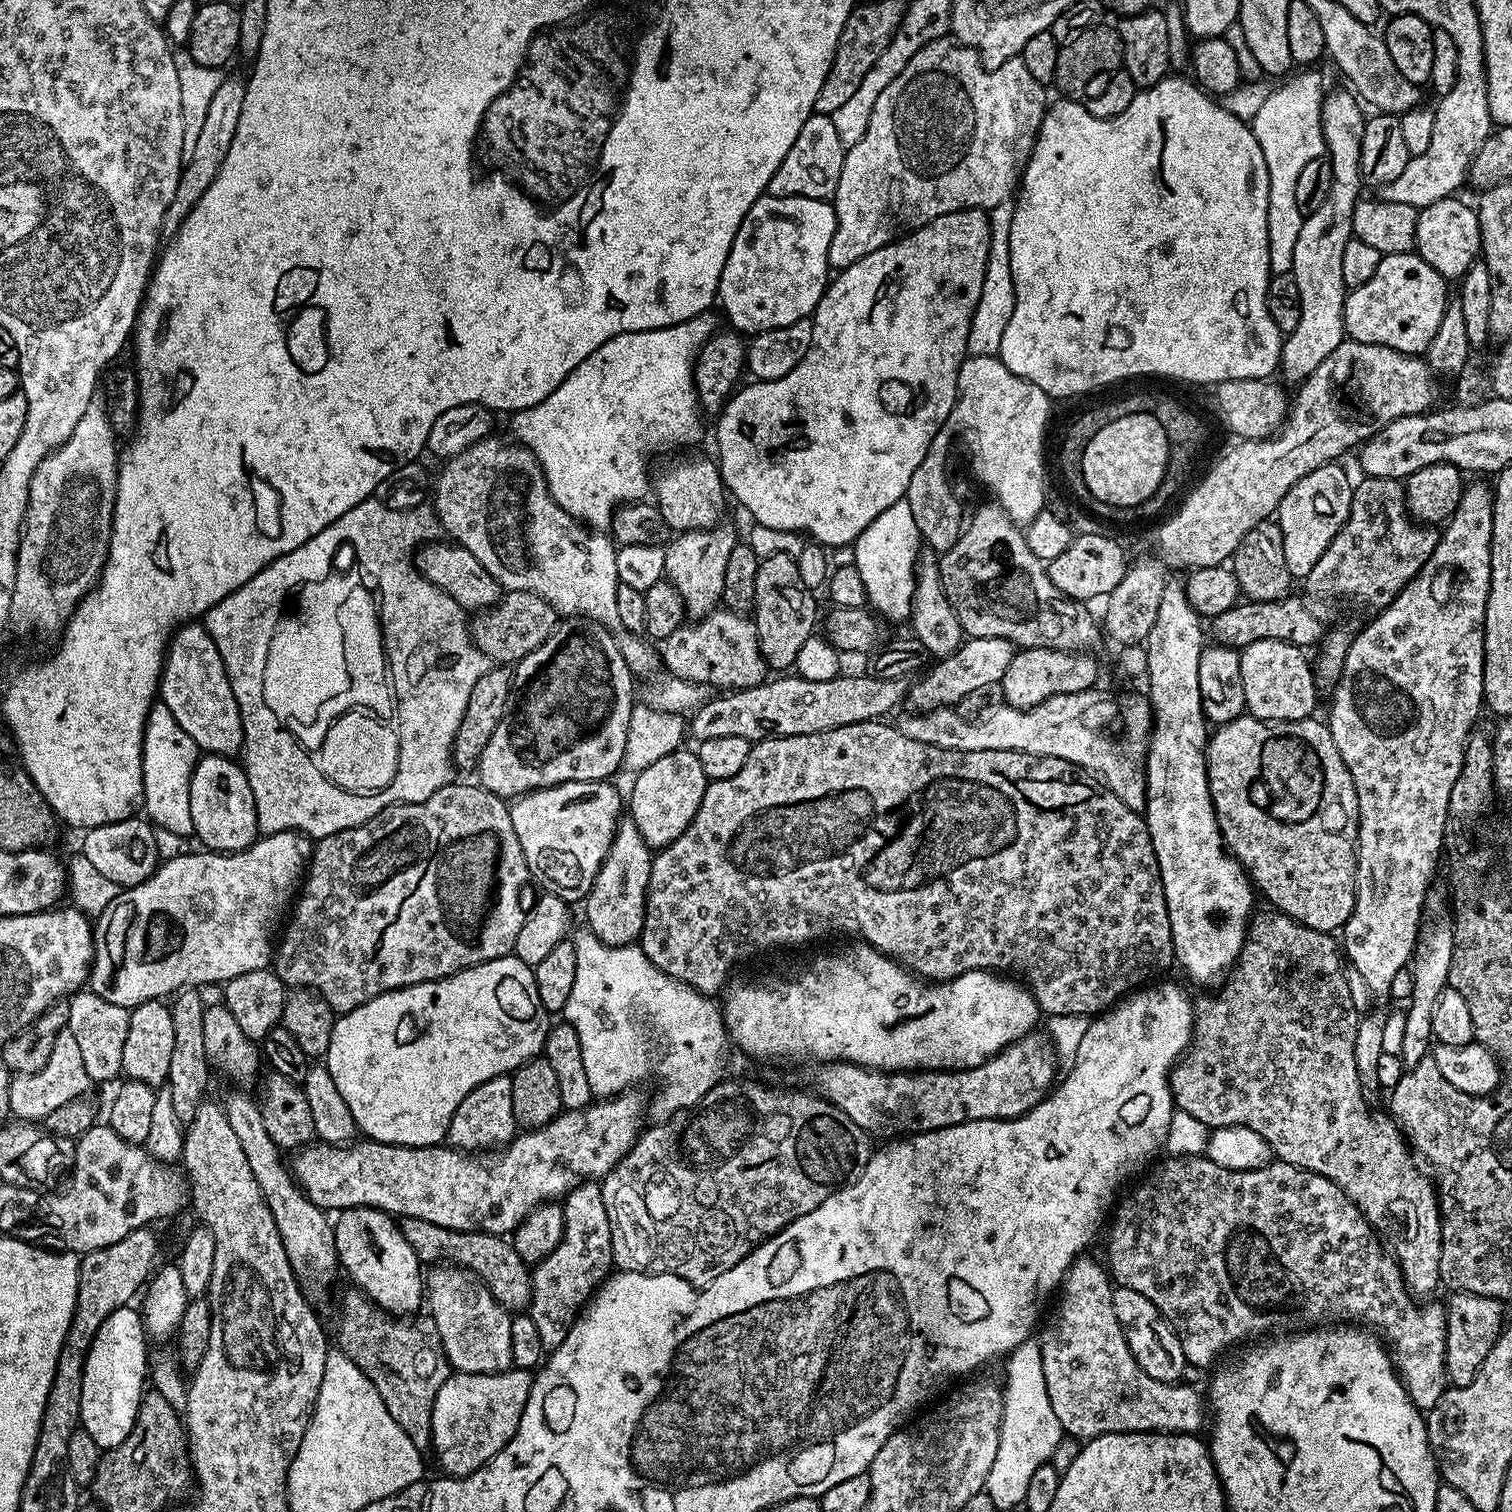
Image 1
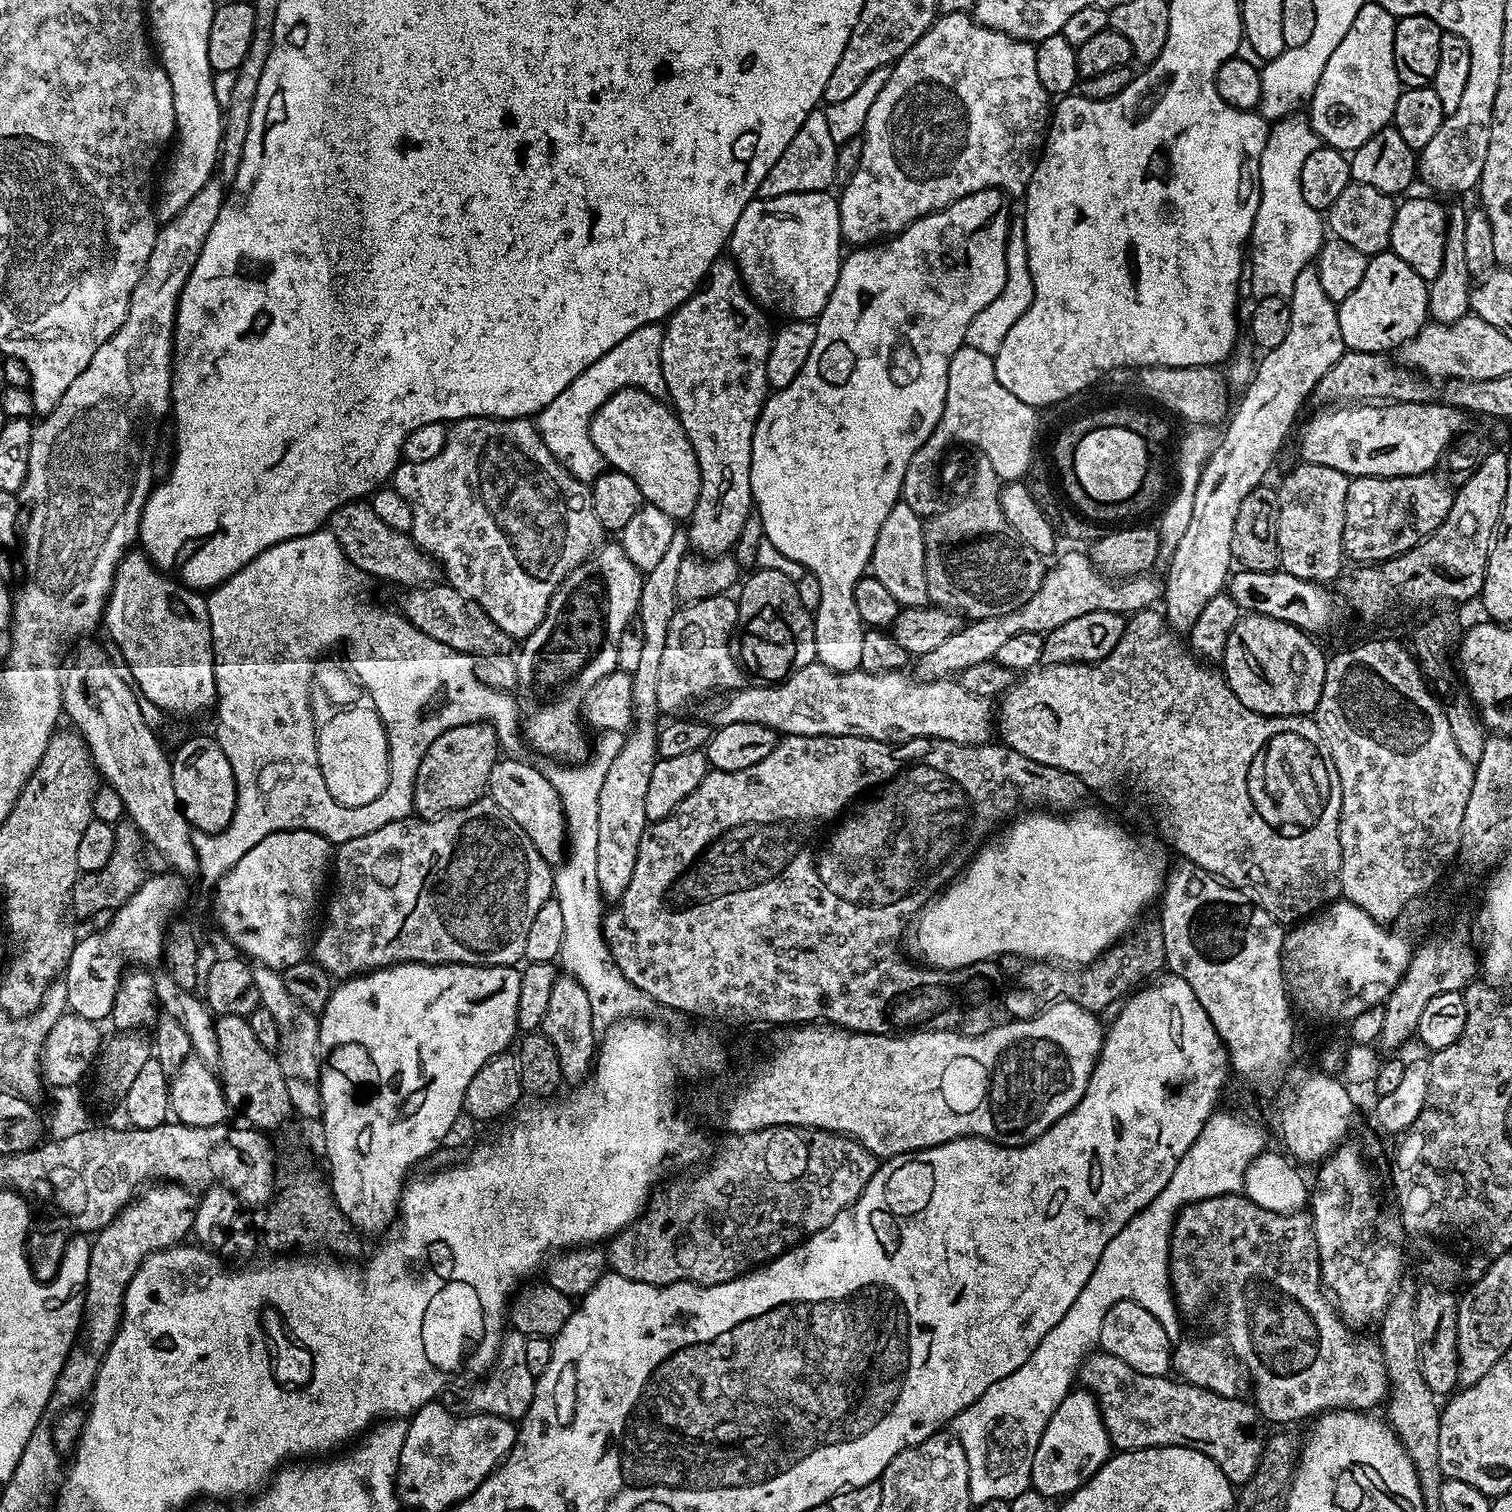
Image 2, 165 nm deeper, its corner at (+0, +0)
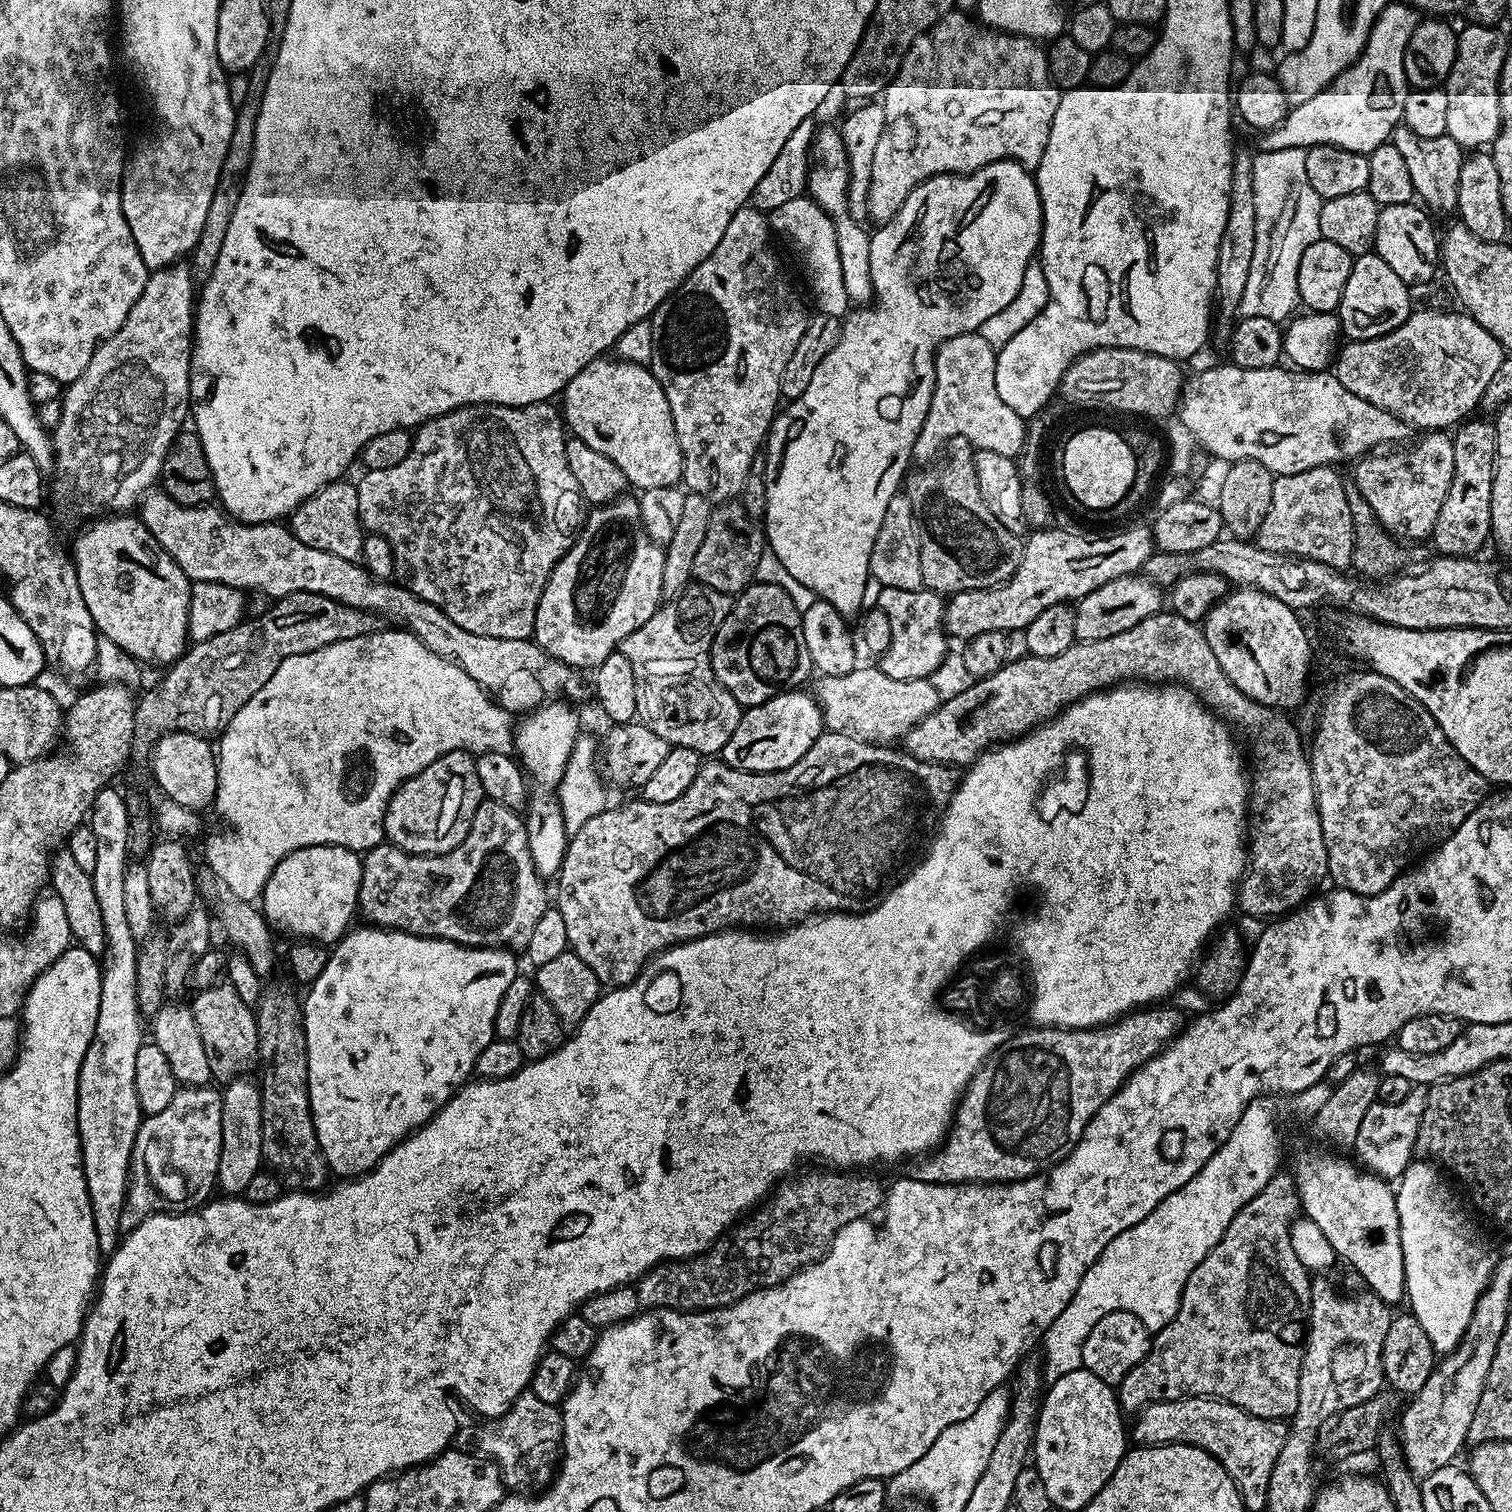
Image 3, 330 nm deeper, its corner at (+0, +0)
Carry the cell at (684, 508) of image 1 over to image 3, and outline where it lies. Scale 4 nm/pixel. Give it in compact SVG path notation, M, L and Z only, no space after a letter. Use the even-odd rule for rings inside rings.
M601 358L590 362L565 386L562 393L562 419L567 431L575 439L594 446L598 454L606 454L622 474L626 474L631 487L636 490L666 486L675 488L684 479L684 468L680 466L678 434L672 431L670 402L664 400L662 386L650 375L642 364L632 365L628 360Z

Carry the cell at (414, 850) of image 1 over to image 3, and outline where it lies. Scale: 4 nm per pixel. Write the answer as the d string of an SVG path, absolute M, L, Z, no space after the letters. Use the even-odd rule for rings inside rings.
M485 798L478 806L474 814L474 822L470 822L470 834L454 850L450 850L441 856L411 856L400 848L387 842L371 848L369 852L363 853L364 865L362 866L362 882L360 883L360 903L358 905L359 915L365 916L369 925L378 928L390 928L393 932L409 932L412 936L428 936L432 940L449 940L455 944L466 944L469 948L506 948L509 950L527 949L530 942L530 934L534 934L534 925L538 918L550 906L550 892L544 889L545 881L536 871L534 862L530 858L530 846L528 845L528 829L521 813L514 808L502 806L502 802L494 802Z

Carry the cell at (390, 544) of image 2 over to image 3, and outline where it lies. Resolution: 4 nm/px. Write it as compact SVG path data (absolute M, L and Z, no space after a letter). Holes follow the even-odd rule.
M341 478L339 480L334 481L333 484L327 484L325 488L322 490L318 490L318 494L314 494L310 498L306 498L304 501L301 502L298 507L292 512L290 517L290 529L291 532L294 534L299 541L304 542L307 546L312 546L314 550L324 550L329 554L336 554L341 558L346 558L348 560L359 561L363 554L363 546L364 546L364 539L366 537L366 533L364 531L364 525L360 522L360 515L358 514L358 494L356 493L356 484L350 482L347 484L347 479Z

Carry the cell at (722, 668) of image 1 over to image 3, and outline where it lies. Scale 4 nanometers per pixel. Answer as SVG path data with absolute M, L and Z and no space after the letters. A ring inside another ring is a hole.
M693 582L677 596L665 599L650 622L634 630L634 634L627 636L619 647L634 670L634 686L638 686L636 714L639 723L654 730L658 738L666 738L669 746L689 748L704 758L715 757L712 756L715 752L716 755L723 753L726 742L730 742L730 734L738 730L742 715L742 705L736 701L734 694L730 694L730 690L721 686L712 669L712 643L718 626L722 626L726 614L730 614L732 601L731 595Z

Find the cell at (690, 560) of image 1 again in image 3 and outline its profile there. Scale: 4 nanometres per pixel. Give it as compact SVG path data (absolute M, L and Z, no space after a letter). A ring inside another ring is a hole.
M751 206L739 208L730 218L730 226L726 226L726 234L722 234L722 242L714 246L714 250L697 266L690 275L682 281L671 296L666 297L656 307L650 317L652 333L654 334L654 354L650 365L650 375L662 386L664 400L670 402L670 414L672 415L672 431L678 434L678 446L680 447L680 466L684 468L683 487L689 492L702 494L702 498L711 500L713 505L732 502L741 495L746 482L747 474L751 469L751 463L756 456L761 455L765 447L768 430L776 418L778 405L781 403L780 375L790 362L790 354L798 347L802 334L806 334L806 326L810 319L810 311L804 305L804 300L792 289L790 281L784 277L780 269L780 260L772 249L774 233L768 227L768 218L765 213Z

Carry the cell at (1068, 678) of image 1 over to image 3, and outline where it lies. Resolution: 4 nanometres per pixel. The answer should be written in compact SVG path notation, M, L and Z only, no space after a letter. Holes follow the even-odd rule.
M1143 574L1123 576L1106 582L1081 600L1075 601L1074 634L1077 641L1110 638L1114 634L1122 634L1122 630L1130 630L1130 626L1138 626L1142 618L1150 618L1155 612L1161 611L1160 592L1161 585Z

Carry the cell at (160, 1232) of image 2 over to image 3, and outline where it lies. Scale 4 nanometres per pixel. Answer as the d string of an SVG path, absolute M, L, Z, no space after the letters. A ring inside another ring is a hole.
M216 1086L177 1087L166 1110L158 1110L158 1114L141 1119L128 1171L128 1193L120 1219L121 1229L134 1229L147 1216L155 1216L157 1212L175 1214L199 1209L213 1195L217 1187L218 1158L222 1154L222 1092L219 1087L212 1087Z

